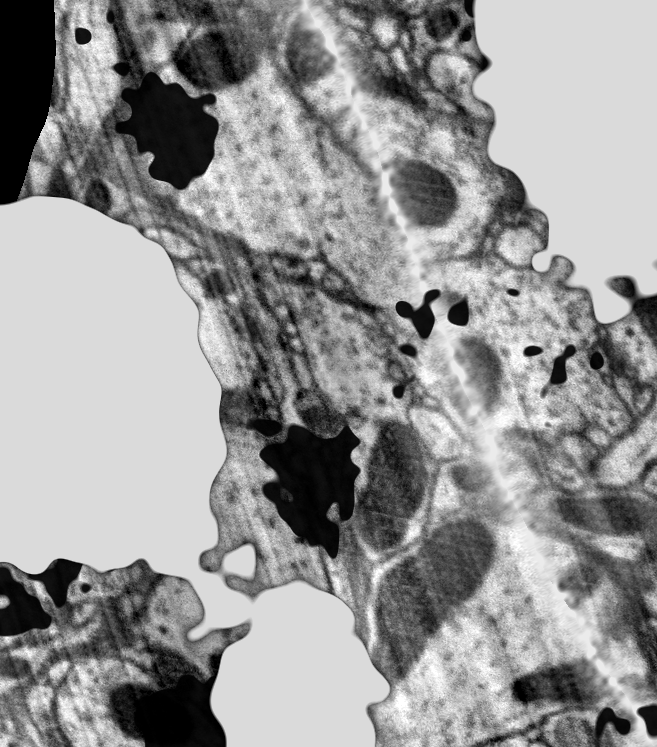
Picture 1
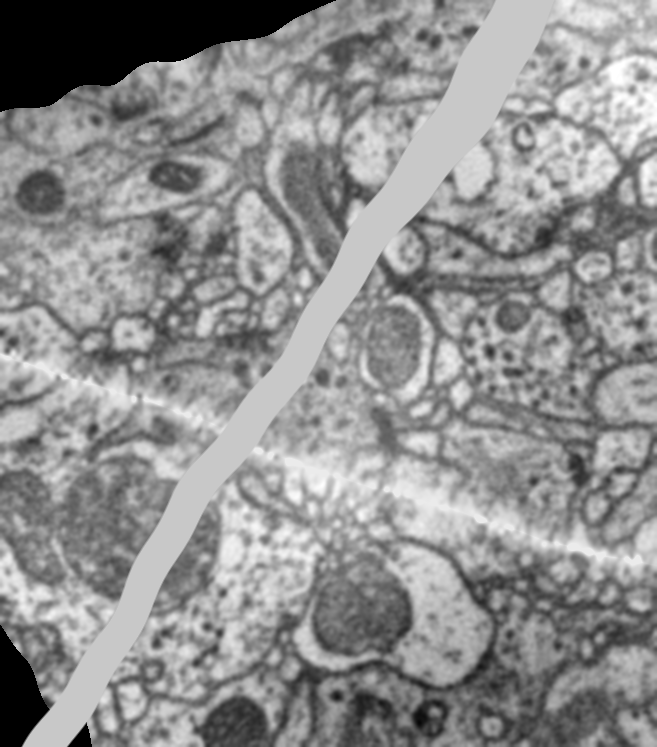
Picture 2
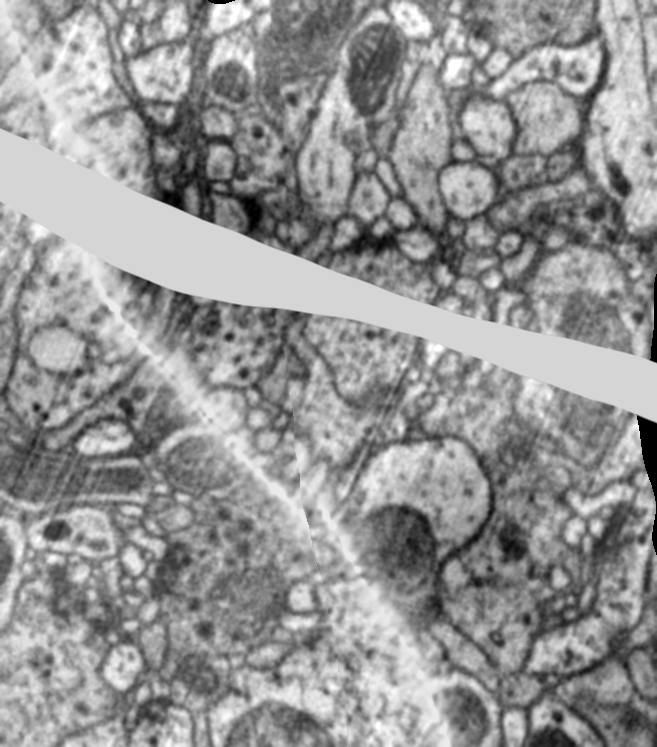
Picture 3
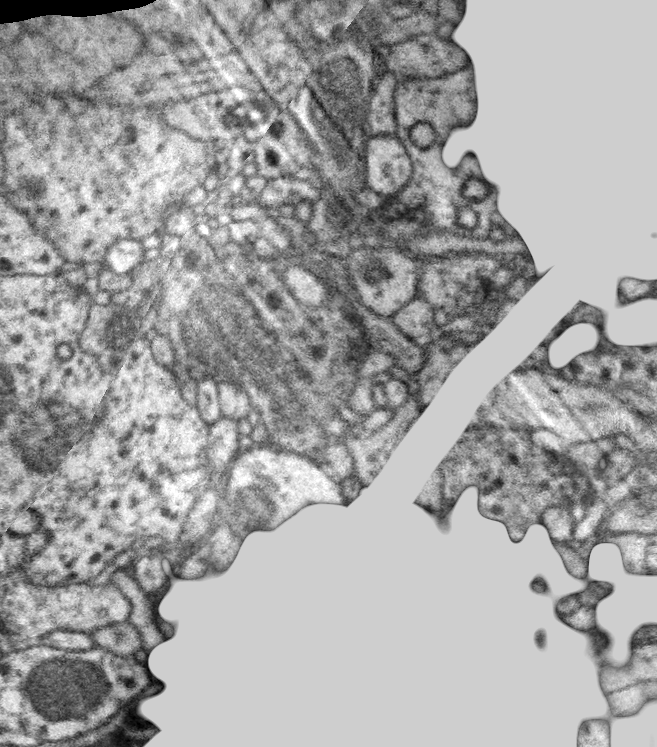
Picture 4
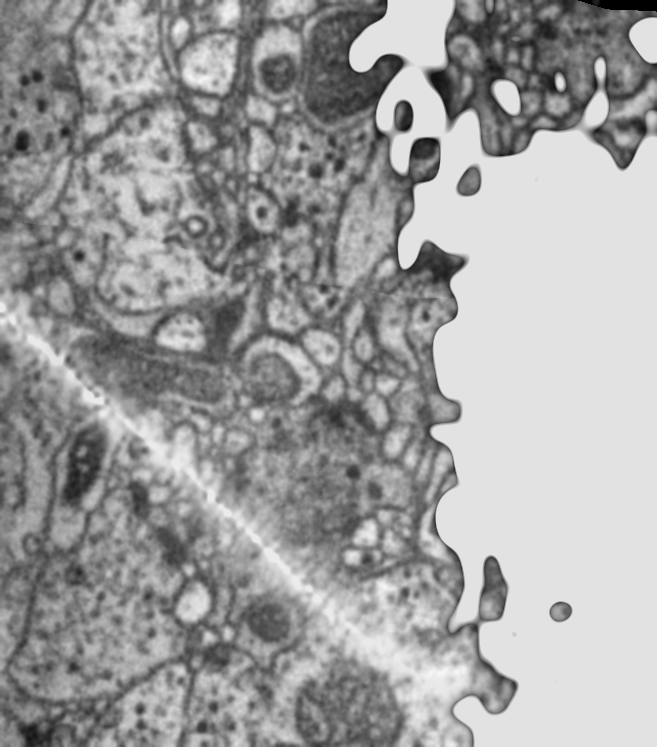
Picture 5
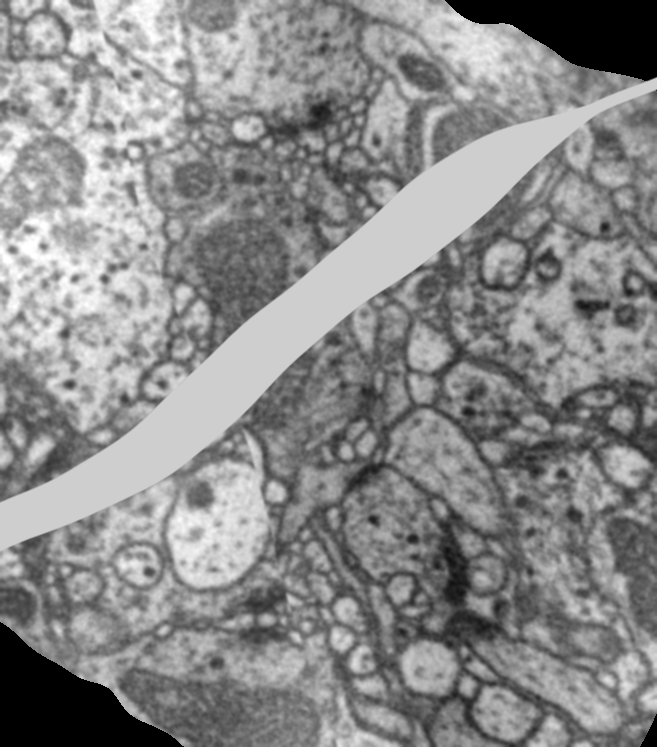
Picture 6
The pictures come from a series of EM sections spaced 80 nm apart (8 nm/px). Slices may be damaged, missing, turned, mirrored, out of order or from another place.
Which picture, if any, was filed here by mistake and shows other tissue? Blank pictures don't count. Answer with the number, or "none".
1

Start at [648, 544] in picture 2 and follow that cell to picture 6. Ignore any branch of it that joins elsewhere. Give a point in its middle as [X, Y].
[426, 667]

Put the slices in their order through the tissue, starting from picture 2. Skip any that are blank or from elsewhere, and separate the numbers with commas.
2, 3, 5, 4, 6

